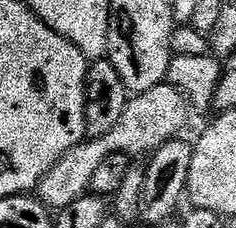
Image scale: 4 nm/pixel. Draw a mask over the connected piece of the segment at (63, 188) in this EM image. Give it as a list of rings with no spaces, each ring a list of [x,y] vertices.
[[[167,82],[152,86],[152,90],[131,95],[126,103],[126,109],[112,130],[102,137],[83,140],[81,144],[68,150],[68,154],[64,154],[64,158],[60,158],[60,162],[56,162],[56,166],[52,166],[48,174],[44,174],[36,189],[37,199],[51,210],[72,206],[77,199],[90,192],[92,174],[96,174],[96,169],[100,167],[100,162],[104,162],[104,158],[112,154],[137,158],[154,153],[157,148],[164,146],[181,133],[178,131],[186,124],[186,110],[188,111],[186,96]]]

